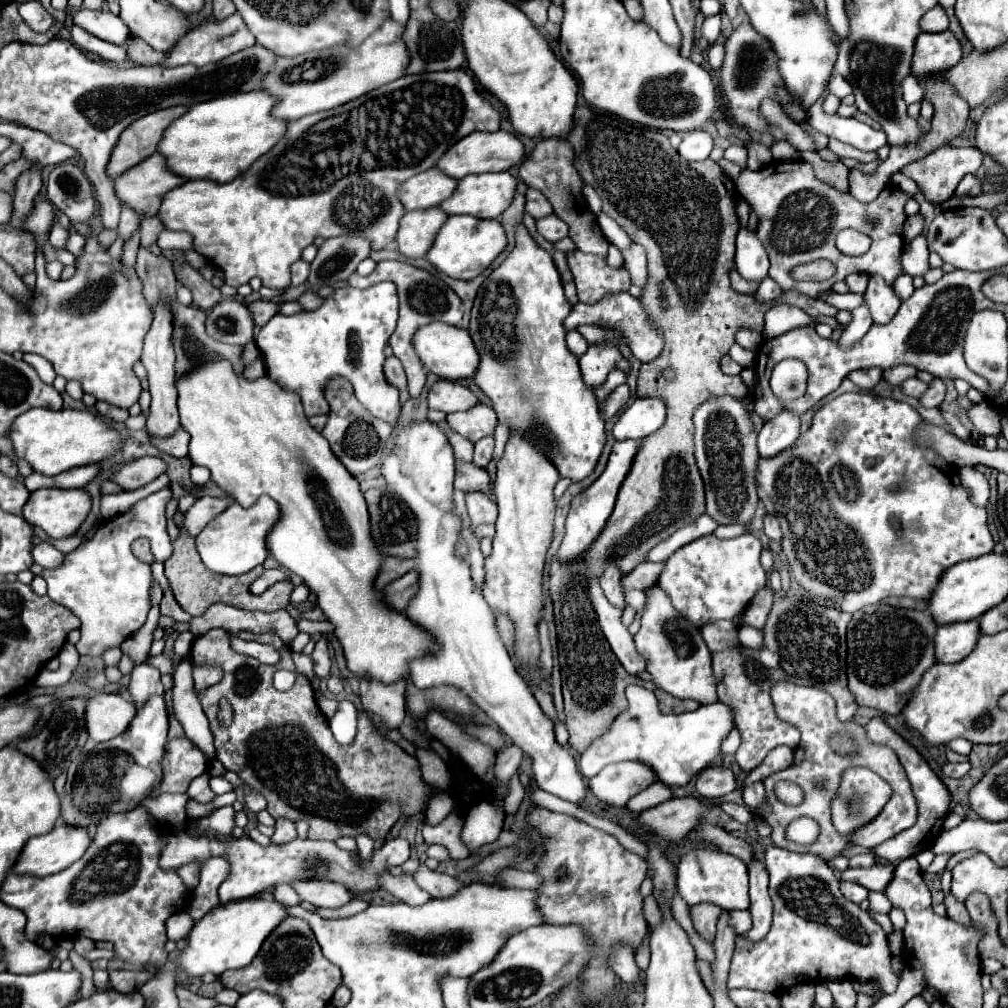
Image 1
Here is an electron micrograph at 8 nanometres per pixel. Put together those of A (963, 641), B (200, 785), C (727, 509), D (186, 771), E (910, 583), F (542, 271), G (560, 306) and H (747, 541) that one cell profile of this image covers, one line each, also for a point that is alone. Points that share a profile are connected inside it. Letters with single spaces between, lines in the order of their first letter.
A
B
C
D
E
F G
H

